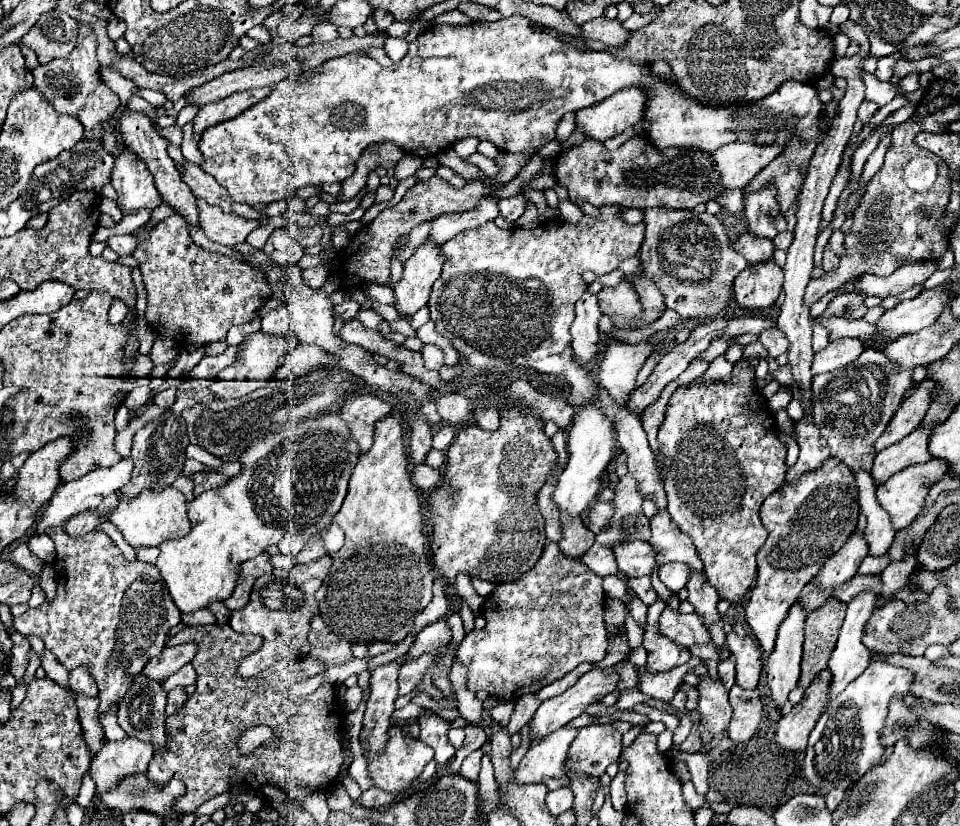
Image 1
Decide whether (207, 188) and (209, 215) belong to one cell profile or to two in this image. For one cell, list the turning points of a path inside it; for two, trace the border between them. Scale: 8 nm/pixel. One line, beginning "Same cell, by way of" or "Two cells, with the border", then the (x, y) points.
Two cells, with the border (197, 200), (216, 205), (227, 213), (261, 221)

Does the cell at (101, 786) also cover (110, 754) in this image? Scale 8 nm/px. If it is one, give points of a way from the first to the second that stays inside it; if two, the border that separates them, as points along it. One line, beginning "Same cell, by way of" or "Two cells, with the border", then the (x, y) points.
Same cell, by way of (101, 760)

